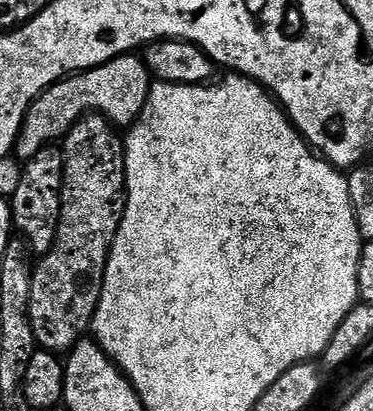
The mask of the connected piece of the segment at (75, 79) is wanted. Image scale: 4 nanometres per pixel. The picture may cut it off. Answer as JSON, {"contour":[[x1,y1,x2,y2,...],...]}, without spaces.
{"contour":[[134,53,109,59,104,65,61,79,44,91,28,109,18,134,17,158,22,161,31,159,45,147,65,140,66,134,91,113,102,114,114,124,115,128,129,128,138,122,150,96,151,86,152,76,146,67,145,58]]}

